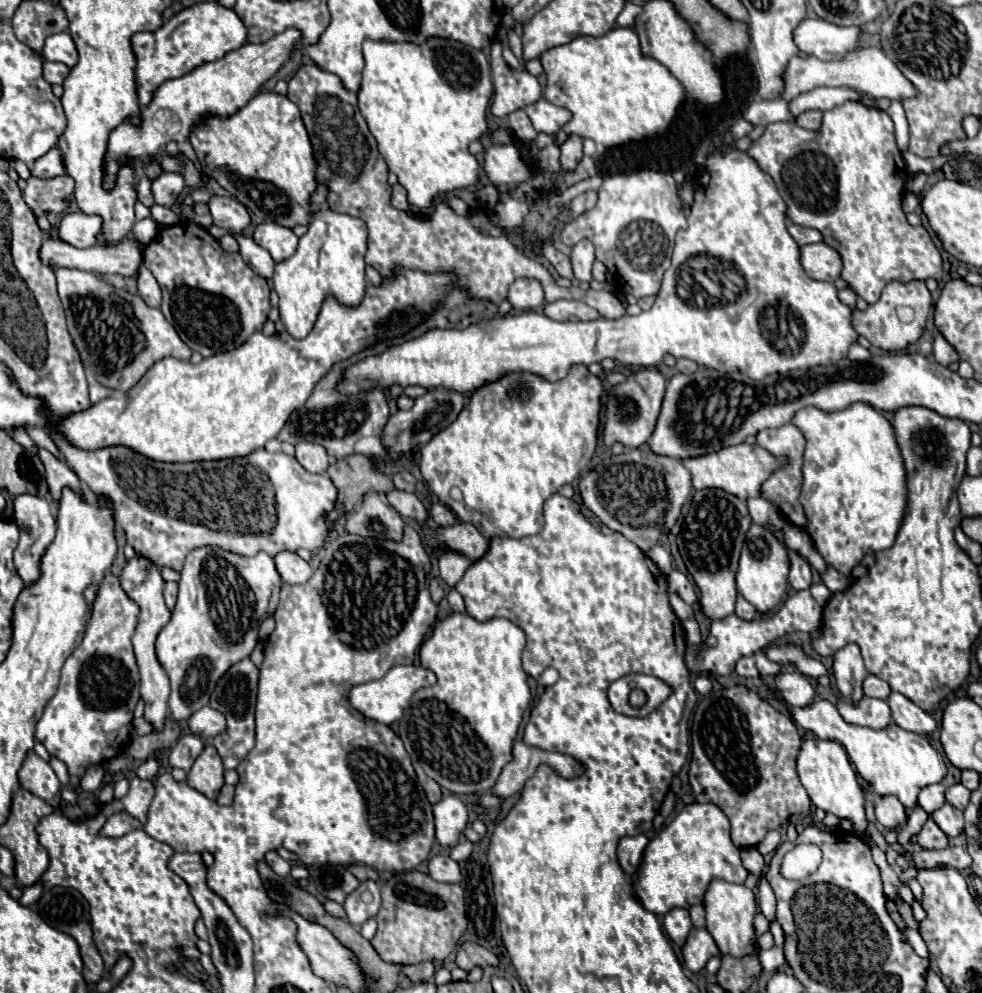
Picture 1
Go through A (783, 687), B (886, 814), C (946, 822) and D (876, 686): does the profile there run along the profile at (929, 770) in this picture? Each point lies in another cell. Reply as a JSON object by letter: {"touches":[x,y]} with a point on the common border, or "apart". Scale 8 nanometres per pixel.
{"A":{"touches":[801,706]},"B":{"touches":[896,797]},"C":"apart","D":"apart"}

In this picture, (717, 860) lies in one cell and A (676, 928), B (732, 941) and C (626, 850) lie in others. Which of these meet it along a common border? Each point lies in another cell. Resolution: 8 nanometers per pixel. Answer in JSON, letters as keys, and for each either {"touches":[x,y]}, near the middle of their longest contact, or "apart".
{"A":{"touches":[674,908]},"B":{"touches":[723,880]},"C":{"touches":[641,858]}}

